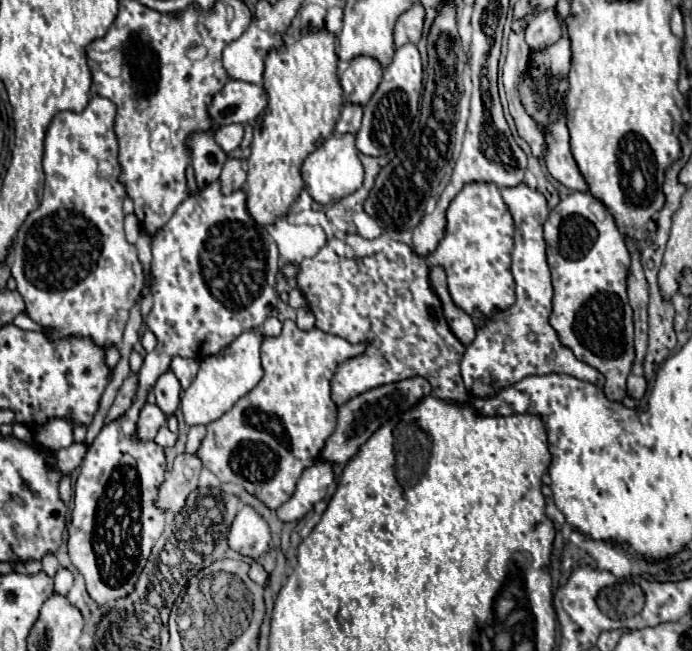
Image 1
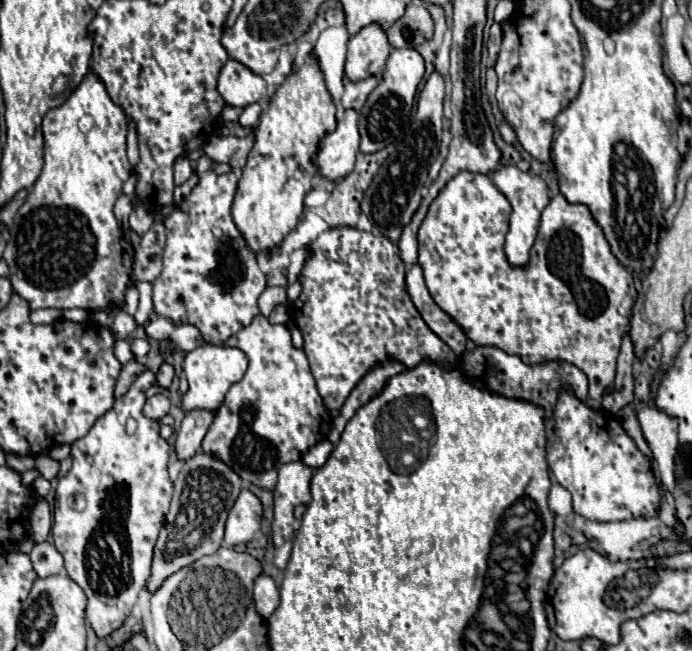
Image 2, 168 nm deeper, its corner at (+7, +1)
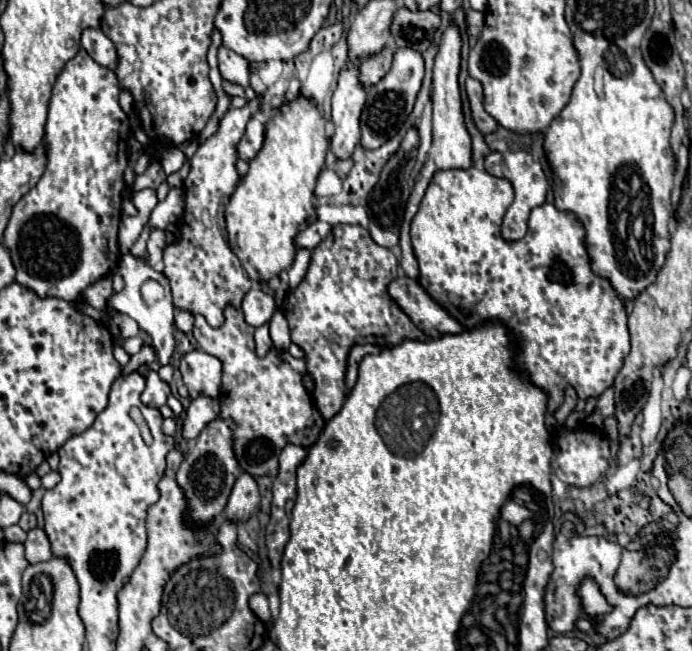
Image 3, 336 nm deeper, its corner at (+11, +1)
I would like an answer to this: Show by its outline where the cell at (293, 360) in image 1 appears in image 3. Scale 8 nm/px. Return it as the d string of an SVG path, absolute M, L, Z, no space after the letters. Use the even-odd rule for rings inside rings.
M230 304L224 308L224 324L220 328L212 328L204 316L196 316L194 338L204 352L222 362L220 418L232 418L236 422L234 452L242 470L254 478L276 476L282 448L286 444L310 448L326 424L302 384L304 360L288 352L276 352L274 348L260 358L254 346L254 328L248 326L242 312Z

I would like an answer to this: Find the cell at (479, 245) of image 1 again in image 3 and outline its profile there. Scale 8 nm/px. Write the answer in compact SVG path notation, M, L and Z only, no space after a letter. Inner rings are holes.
M474 166L466 170L438 170L432 176L412 220L412 248L420 264L420 284L462 324L464 330L470 330L486 320L498 320L516 334L520 346L516 364L548 394L546 426L550 432L556 432L560 426L556 426L554 412L564 400L566 386L572 386L578 398L584 400L600 398L600 394L612 386L614 376L630 352L626 326L628 314L610 282L590 270L590 258L582 242L584 228L574 214L560 212L554 204L542 204L532 210L528 232L522 240L508 242L502 238L503 217L513 198L511 183L488 174L486 170L478 170Z

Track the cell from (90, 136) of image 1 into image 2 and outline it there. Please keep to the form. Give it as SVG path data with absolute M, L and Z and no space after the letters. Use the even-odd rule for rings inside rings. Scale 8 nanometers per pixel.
M90 72L82 84L76 88L76 92L58 108L52 108L44 120L42 120L42 134L44 134L44 168L42 168L42 174L38 178L38 182L30 188L24 204L20 206L20 210L16 212L14 216L14 226L12 226L12 232L10 232L10 240L6 244L6 250L4 250L4 260L8 262L8 268L10 268L10 282L12 282L12 288L18 296L22 296L24 300L28 300L30 308L36 310L36 308L56 308L56 310L66 310L66 308L84 308L84 310L104 310L104 308L122 308L124 304L124 296L126 296L126 290L130 286L130 270L132 270L132 260L134 260L134 248L130 242L124 240L122 236L122 230L114 218L114 202L116 198L122 194L122 184L124 180L130 178L130 172L132 172L132 166L126 158L126 134L128 134L128 122L126 122L126 116L122 112L122 108L118 108L104 84L98 80L98 76L94 72Z

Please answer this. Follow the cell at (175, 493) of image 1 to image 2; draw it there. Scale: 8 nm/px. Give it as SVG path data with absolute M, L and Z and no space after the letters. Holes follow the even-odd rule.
M192 410L184 416L182 428L176 436L176 456L178 456L178 460L186 462L196 452L200 452L202 438L206 436L212 420L214 420L214 412L208 412L208 410Z

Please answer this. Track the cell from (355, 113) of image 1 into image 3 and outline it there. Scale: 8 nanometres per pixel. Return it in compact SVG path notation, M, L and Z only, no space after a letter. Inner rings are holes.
M384 48L384 52L378 52L376 56L366 56L360 64L360 82L364 86L376 84L380 78L386 76L390 64L392 64L392 50L388 48Z

